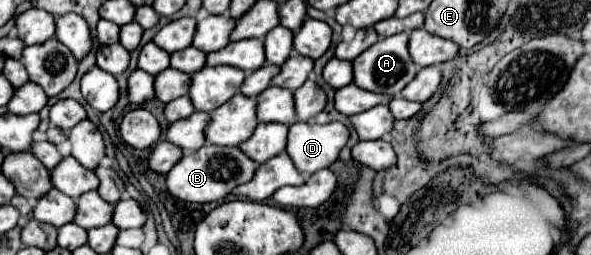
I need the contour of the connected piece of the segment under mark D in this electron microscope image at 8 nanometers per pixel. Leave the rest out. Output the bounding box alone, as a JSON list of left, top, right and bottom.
[285,121,349,177]

